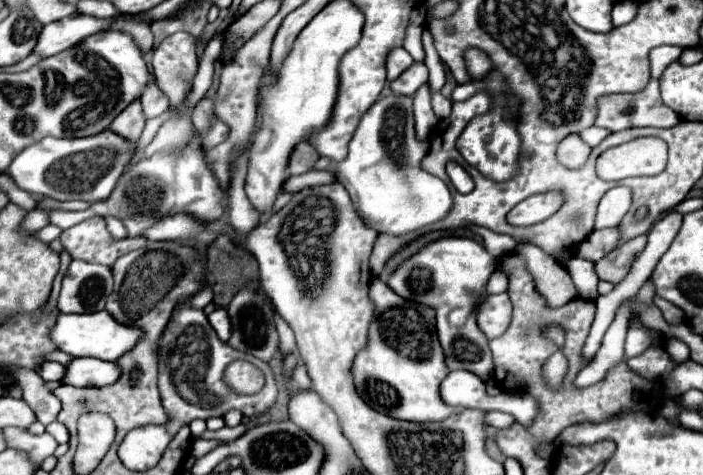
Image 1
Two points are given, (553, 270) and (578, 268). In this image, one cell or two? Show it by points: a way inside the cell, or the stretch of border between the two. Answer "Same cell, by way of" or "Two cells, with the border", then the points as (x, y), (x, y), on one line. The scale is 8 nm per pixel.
Two cells, with the border (566, 267), (567, 271), (569, 272), (569, 275), (571, 276), (571, 279), (573, 280), (573, 283), (575, 284), (576, 290), (579, 290), (580, 297)

